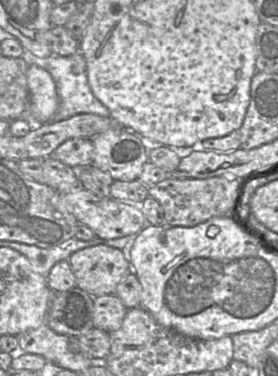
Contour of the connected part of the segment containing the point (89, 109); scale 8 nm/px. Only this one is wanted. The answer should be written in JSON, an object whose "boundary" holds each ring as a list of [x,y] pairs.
{"boundary":[[[84,55],[30,57],[30,63],[46,69],[57,89],[59,107],[52,120],[64,120],[77,114],[110,116],[110,112],[93,94],[87,78]]]}

